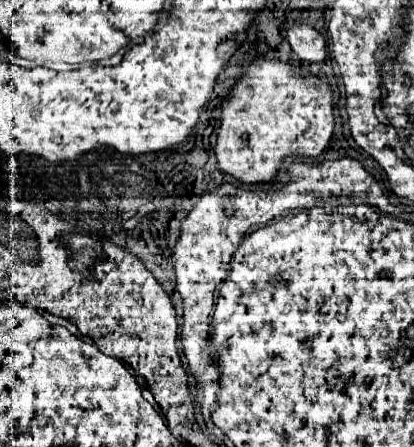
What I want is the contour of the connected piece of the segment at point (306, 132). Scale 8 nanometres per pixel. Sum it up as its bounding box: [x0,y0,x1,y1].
[214,59,334,185]

